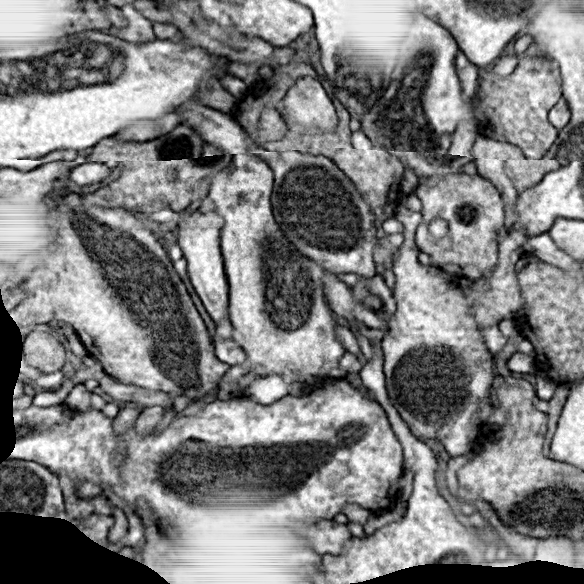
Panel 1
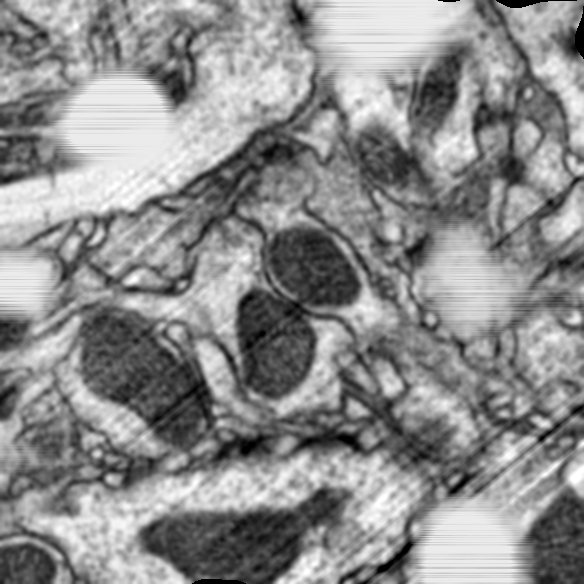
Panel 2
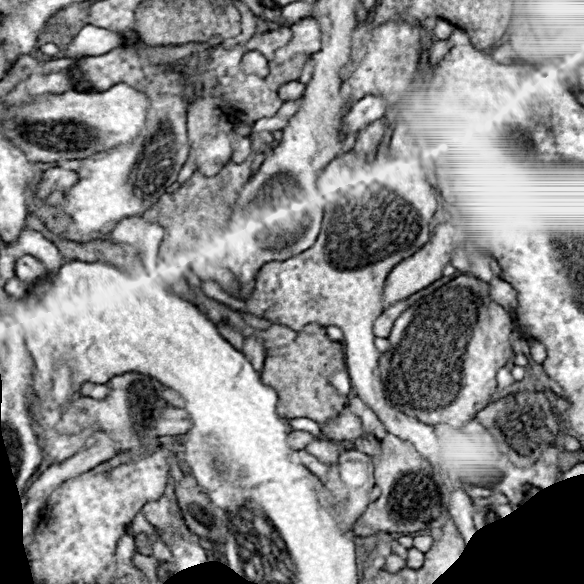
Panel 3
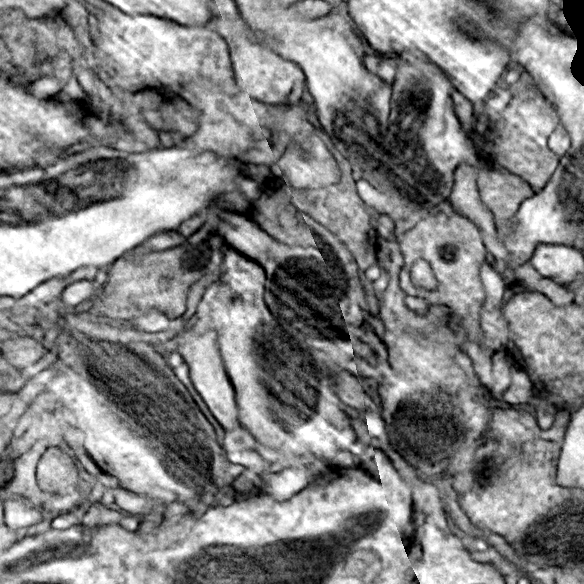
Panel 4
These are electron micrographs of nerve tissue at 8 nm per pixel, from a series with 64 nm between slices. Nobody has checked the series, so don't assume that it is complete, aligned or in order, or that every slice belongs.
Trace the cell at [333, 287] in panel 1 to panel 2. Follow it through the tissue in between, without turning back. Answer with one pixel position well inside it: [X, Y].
[350, 366]

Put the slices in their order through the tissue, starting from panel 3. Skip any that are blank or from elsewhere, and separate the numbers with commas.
3, 2, 4, 1

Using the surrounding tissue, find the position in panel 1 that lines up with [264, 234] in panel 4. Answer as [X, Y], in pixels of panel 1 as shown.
[246, 136]

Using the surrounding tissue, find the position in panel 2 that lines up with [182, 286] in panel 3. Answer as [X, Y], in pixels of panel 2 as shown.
[259, 149]

